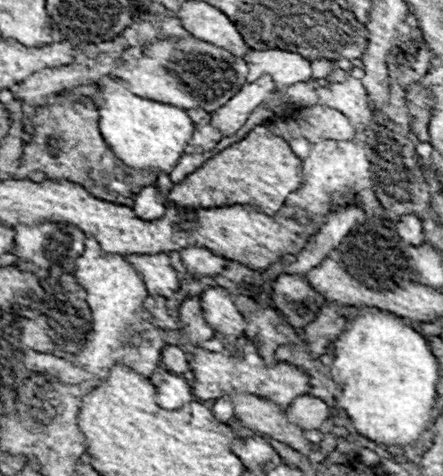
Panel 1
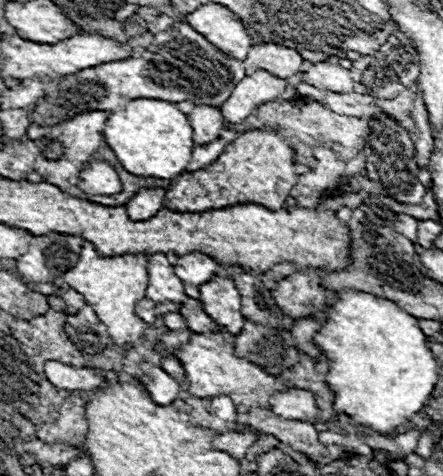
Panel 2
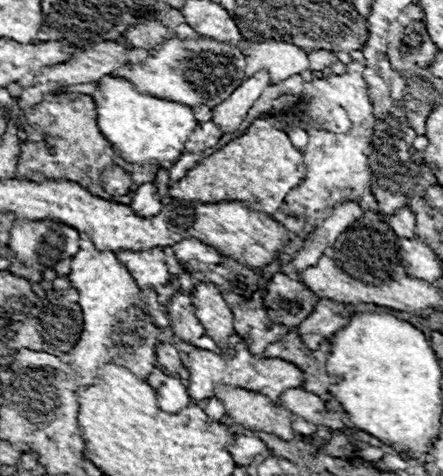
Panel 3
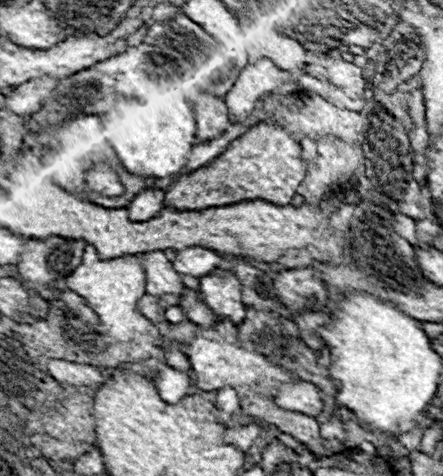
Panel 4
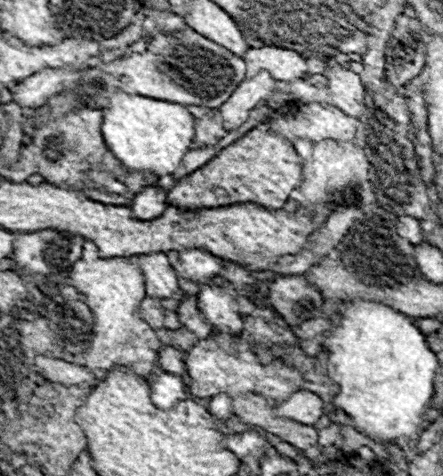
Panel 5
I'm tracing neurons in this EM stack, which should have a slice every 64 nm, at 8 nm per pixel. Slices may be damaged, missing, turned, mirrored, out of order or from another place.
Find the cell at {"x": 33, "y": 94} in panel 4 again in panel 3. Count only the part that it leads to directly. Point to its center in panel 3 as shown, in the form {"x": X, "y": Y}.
{"x": 100, "y": 62}

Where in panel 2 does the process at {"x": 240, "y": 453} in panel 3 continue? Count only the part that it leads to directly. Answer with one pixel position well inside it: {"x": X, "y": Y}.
{"x": 236, "y": 444}

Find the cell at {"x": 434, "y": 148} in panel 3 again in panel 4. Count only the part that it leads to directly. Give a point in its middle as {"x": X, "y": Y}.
{"x": 440, "y": 72}

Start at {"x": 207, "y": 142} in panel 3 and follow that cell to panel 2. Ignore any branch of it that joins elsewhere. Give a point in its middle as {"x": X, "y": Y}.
{"x": 206, "y": 120}

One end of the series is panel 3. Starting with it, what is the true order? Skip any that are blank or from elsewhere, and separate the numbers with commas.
3, 1, 5, 4, 2

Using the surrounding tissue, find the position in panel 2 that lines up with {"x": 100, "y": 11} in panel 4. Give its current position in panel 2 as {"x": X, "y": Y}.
{"x": 105, "y": 13}

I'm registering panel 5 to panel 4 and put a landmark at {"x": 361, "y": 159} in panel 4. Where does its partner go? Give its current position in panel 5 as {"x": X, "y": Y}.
{"x": 362, "y": 163}

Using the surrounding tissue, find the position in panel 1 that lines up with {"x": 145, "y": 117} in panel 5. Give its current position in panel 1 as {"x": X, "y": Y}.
{"x": 142, "y": 119}

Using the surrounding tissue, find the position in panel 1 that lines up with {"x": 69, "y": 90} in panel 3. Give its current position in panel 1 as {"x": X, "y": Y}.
{"x": 71, "y": 92}

